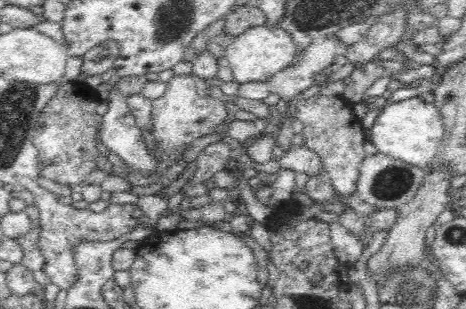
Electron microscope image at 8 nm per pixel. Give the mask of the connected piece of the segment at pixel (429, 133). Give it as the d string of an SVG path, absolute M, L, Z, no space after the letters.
M414 97L400 102L388 102L378 111L377 120L370 128L372 140L369 142L376 146L378 153L417 166L426 172L442 144L444 134L444 124L438 107Z

